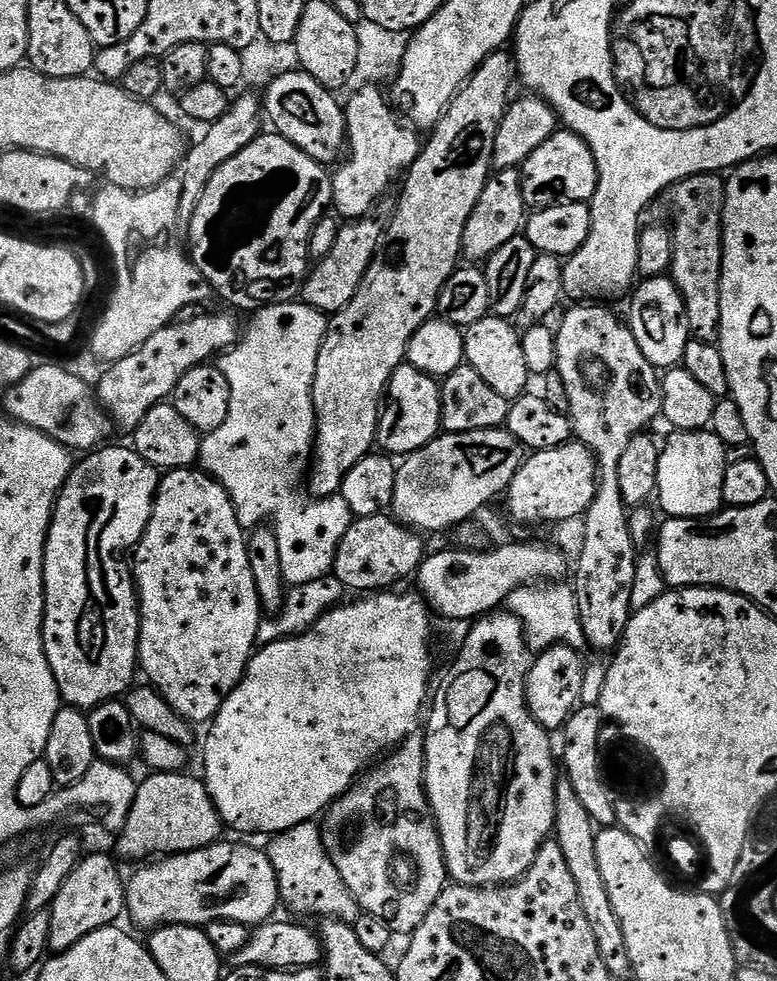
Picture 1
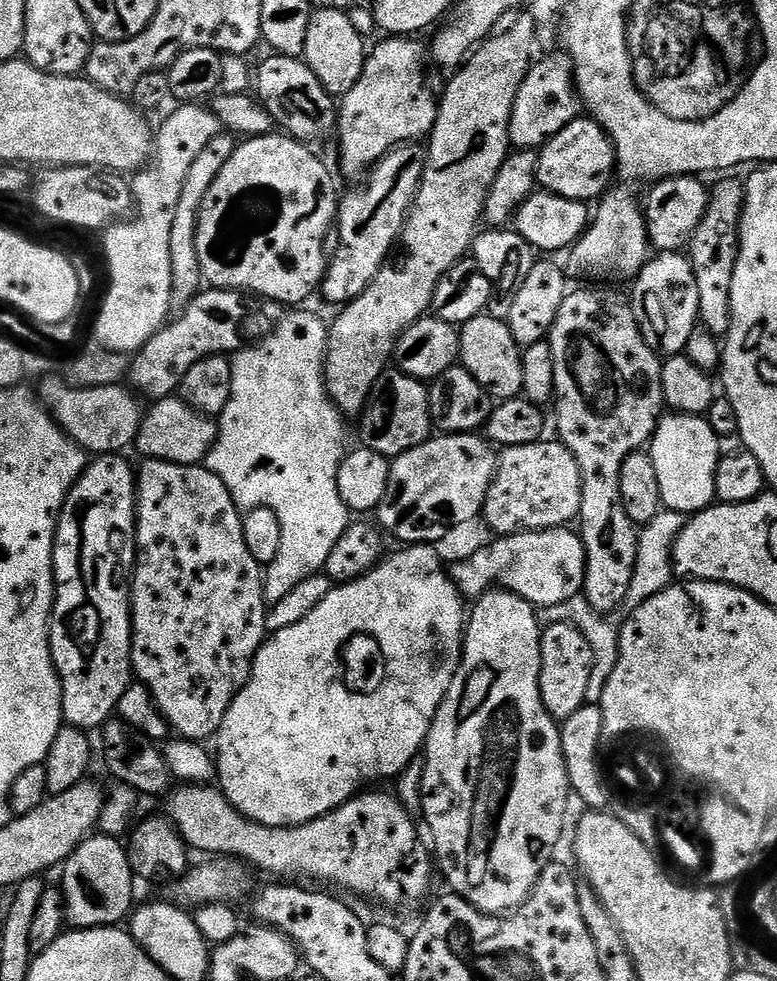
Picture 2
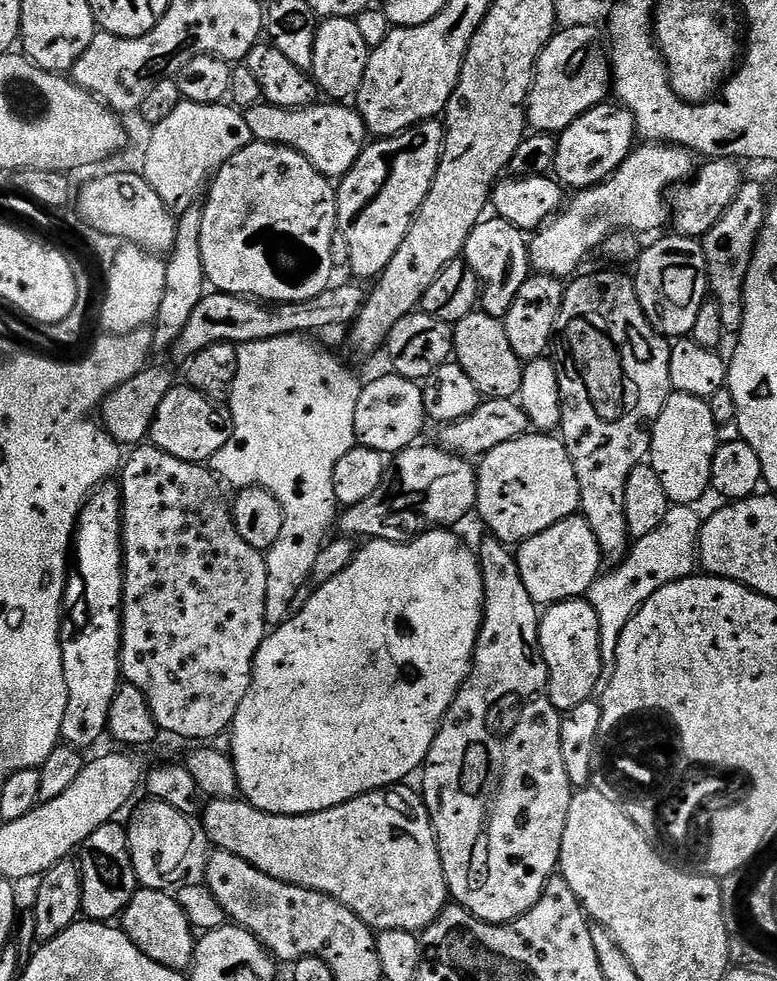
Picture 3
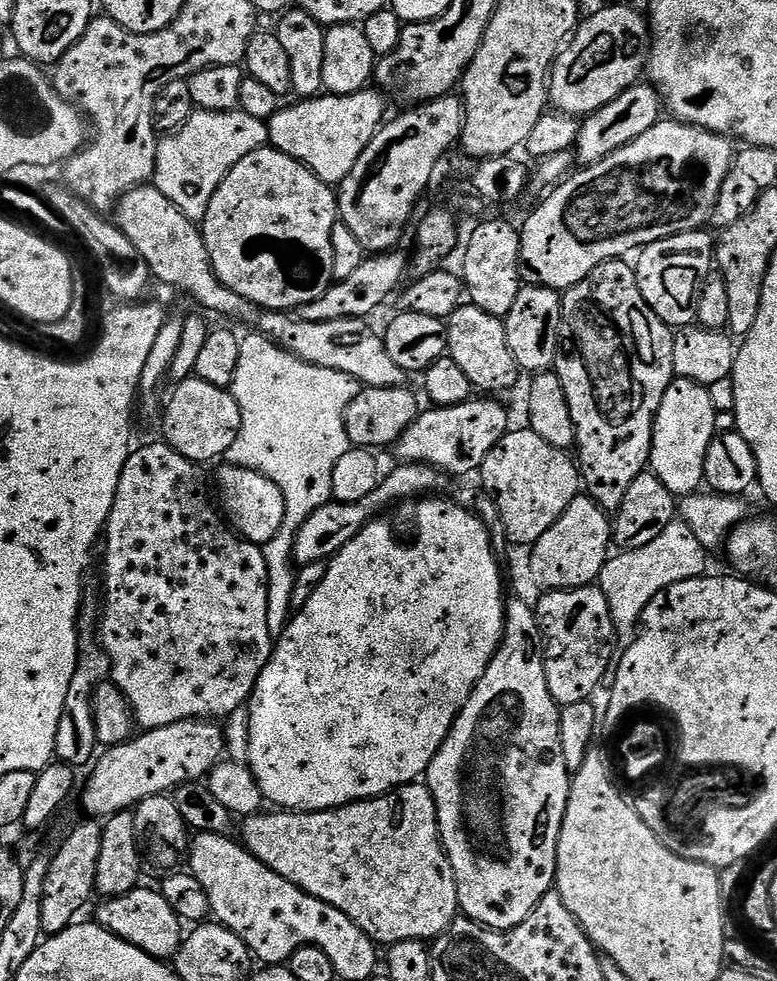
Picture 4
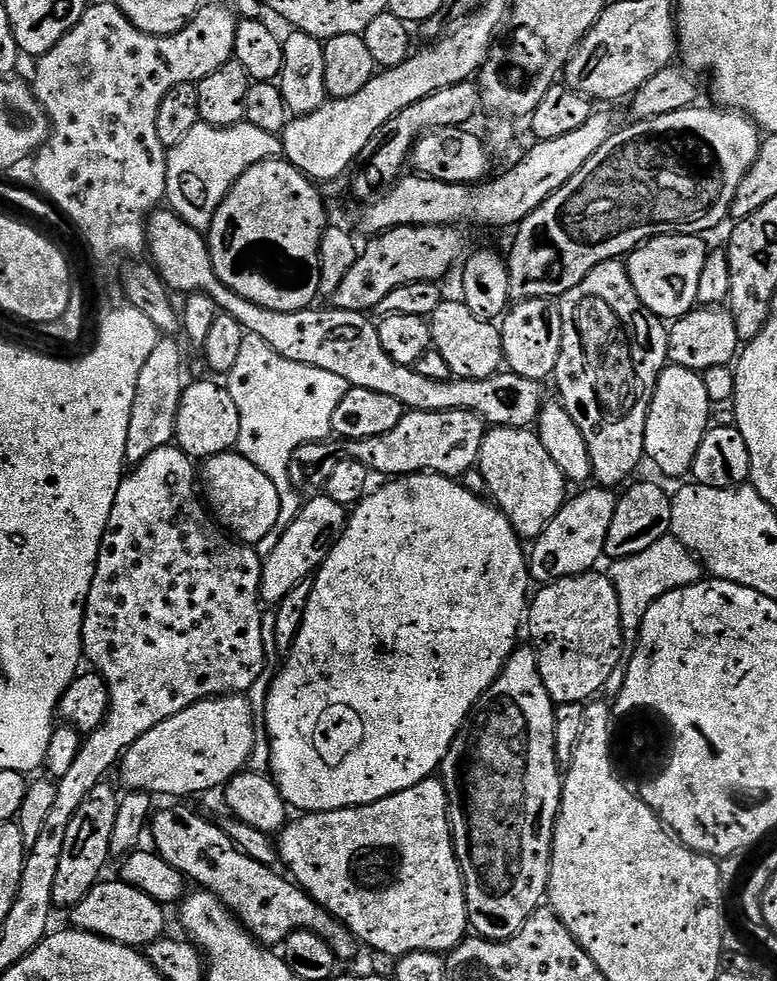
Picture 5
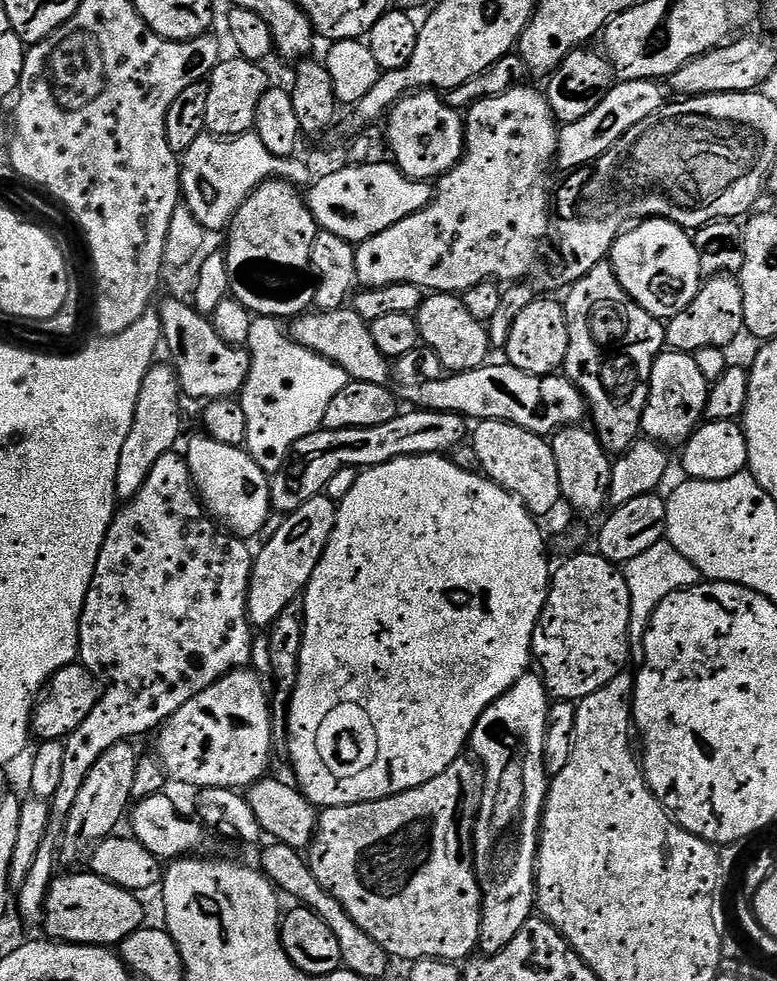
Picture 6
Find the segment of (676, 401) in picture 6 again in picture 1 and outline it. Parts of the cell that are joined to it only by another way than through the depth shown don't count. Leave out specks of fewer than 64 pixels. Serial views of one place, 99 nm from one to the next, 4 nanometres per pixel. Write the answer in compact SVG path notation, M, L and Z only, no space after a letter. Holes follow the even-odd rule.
M710 430L703 432L678 432L673 431L672 437L660 450L658 458L658 486L655 499L660 500L660 508L665 517L673 520L703 520L706 516L714 516L725 507L722 494L722 478L726 474L730 463L729 449Z

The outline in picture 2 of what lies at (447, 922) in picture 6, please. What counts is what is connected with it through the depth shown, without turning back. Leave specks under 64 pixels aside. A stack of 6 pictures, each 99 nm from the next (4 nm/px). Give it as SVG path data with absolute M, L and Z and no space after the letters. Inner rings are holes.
M219 787L178 788L167 797L167 819L171 821L189 849L197 848L200 852L209 852L209 857L231 858L253 869L256 867L260 872L269 872L272 878L309 876L312 880L329 880L330 883L345 888L345 893L375 902L377 905L385 904L388 908L404 908L407 904L418 903L432 884L434 860L430 855L429 845L425 837L424 840L420 837L420 832L412 821L413 813L405 808L395 795L387 796L384 792L365 791L353 796L333 812L300 824L297 828L267 828L234 810L234 806L225 798Z

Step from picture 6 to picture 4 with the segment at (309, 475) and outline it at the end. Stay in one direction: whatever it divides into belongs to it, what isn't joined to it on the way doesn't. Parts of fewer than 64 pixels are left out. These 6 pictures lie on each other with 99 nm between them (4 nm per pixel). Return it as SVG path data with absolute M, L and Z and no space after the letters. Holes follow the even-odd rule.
M473 398L465 404L449 408L429 407L421 411L414 423L401 434L394 445L397 461L406 464L427 464L441 474L468 476L479 473L486 454L510 431L508 412L496 398Z

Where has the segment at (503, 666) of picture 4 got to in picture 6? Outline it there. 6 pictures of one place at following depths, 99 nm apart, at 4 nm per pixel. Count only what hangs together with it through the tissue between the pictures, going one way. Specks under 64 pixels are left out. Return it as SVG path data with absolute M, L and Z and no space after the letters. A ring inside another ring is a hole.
M526 674L522 678L518 678L518 682L514 682L514 686L510 686L510 690L506 690L506 694L502 694L486 709L482 714L482 718L478 718L478 722L472 731L470 752L478 761L484 777L484 791L480 794L480 807L474 821L476 877L480 880L480 895L482 897L480 902L482 922L480 923L480 943L478 948L479 951L484 954L502 951L502 949L512 941L514 934L518 934L518 930L522 930L522 926L526 926L526 922L533 919L534 916L534 909L536 908L536 855L540 849L540 819L544 816L544 803L548 797L548 785L550 783L550 777L544 765L544 743L546 742L549 707L550 697L548 695L548 689L544 686L543 679L536 674Z

